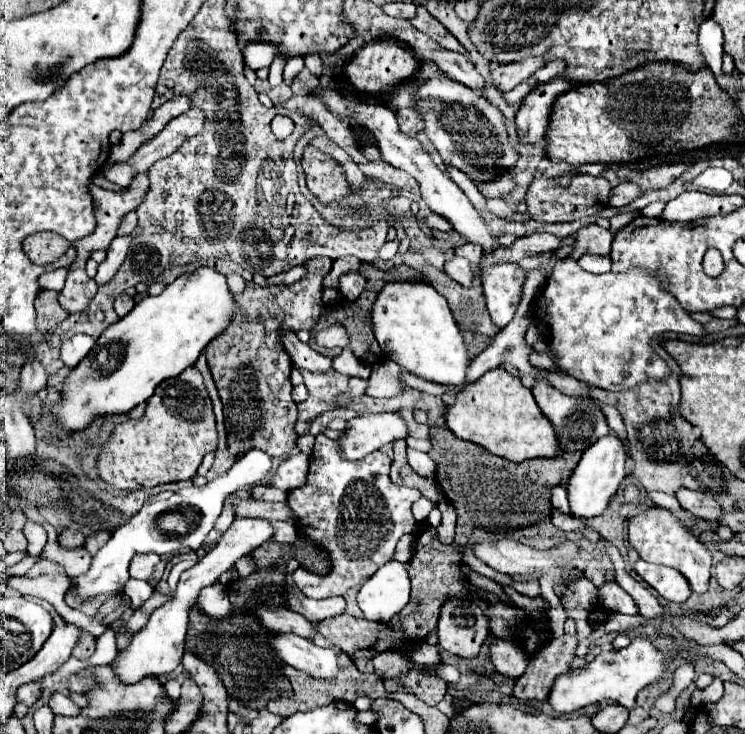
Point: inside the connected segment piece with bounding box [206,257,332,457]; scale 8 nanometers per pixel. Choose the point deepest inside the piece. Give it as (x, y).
(248, 363)

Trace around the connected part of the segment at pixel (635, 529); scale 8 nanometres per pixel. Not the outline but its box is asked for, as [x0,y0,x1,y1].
[628,505,714,593]

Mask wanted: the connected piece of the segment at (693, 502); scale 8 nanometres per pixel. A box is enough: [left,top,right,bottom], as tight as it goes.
[676,489,724,521]

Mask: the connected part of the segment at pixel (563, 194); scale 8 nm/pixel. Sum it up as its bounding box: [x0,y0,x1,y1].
[526,173,612,223]

